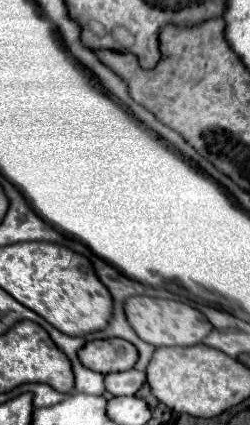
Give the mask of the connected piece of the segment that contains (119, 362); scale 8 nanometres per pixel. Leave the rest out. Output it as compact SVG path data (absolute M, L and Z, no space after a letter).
M96 339L78 351L78 359L84 367L106 375L132 369L138 359L138 351L124 339Z

